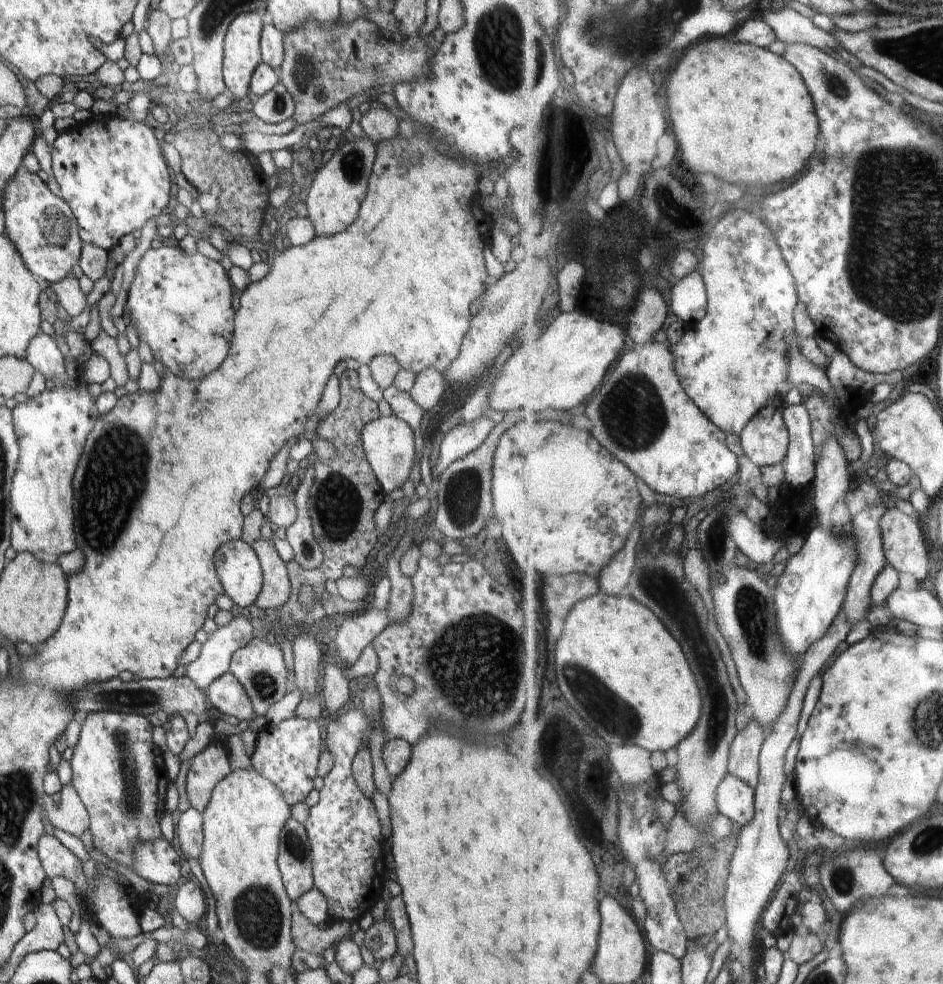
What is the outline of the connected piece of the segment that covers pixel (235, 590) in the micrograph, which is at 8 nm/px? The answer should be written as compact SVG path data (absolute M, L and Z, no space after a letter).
M241 539L229 541L220 546L214 560L224 594L242 608L255 604L264 582L261 565L252 546Z

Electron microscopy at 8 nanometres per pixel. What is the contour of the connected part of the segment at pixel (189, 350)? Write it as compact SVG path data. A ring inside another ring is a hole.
M154 245L153 248L149 249L143 256L138 269L136 270L136 277L130 289L128 290L128 299L124 310L130 314L130 318L134 323L136 331L138 333L140 341L145 341L152 352L155 359L160 360L164 365L164 368L168 368L175 376L184 379L202 379L208 374L211 374L222 362L226 359L231 337L233 336L233 321L235 310L231 306L232 299L232 286L229 280L227 271L221 266L220 262L216 262L203 256L200 253L192 255L185 254L180 247L169 248L163 245Z

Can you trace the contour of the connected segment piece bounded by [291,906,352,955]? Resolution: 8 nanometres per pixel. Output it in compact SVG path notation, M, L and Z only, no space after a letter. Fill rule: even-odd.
M295 906L291 915L291 936L294 945L300 951L307 951L314 955L325 952L338 938L346 936L351 929L350 921L335 921L325 930L307 920L306 916Z

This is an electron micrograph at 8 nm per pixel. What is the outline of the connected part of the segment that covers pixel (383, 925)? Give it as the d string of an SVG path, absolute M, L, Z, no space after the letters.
M385 915L375 919L374 924L368 928L365 934L363 944L370 949L377 963L397 954L398 942L395 929Z

